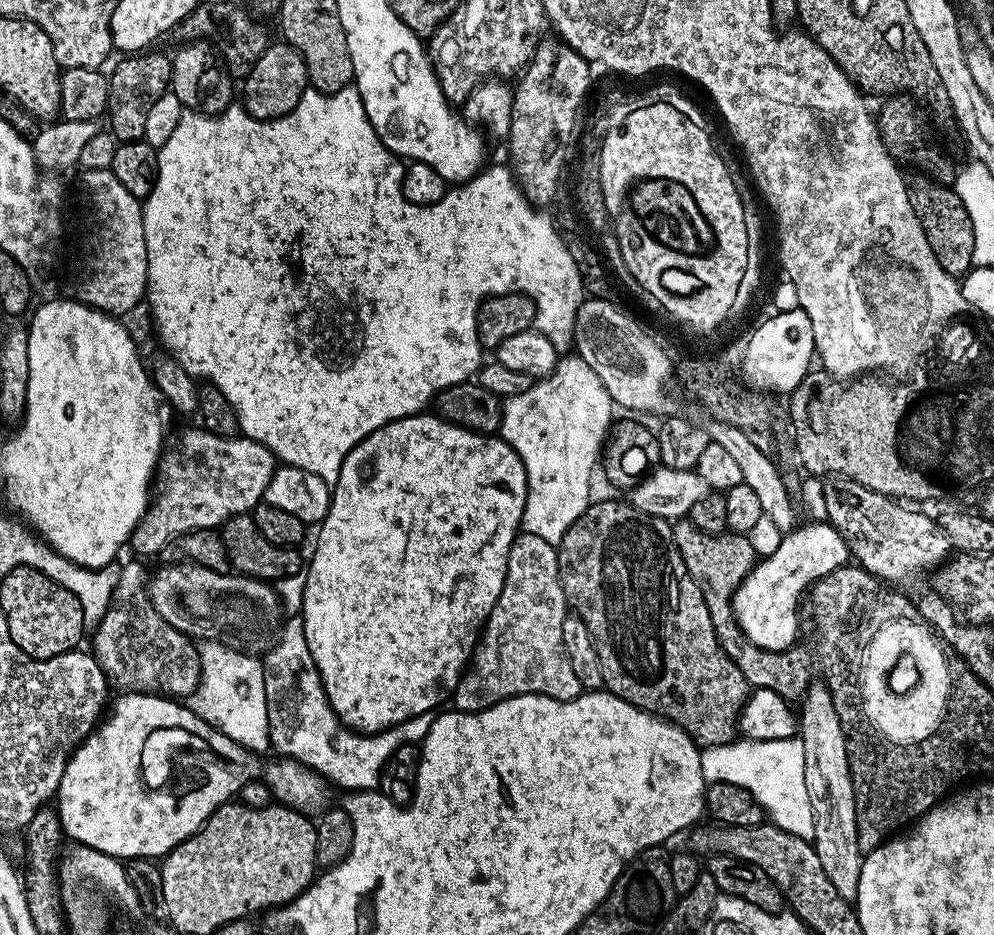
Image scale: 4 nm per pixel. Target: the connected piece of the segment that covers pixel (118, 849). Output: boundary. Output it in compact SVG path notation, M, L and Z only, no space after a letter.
M129 692L120 694L116 700L116 705L103 717L102 723L85 738L82 744L76 745L76 751L68 759L66 770L60 779L60 789L54 797L54 807L60 814L60 825L64 828L65 837L69 841L84 844L88 848L98 850L107 856L114 856L121 862L138 860L141 858L163 858L169 852L173 852L183 840L190 838L196 831L204 825L222 805L229 803L232 796L243 793L247 780L256 780L263 770L264 764L252 752L247 752L245 745L241 741L232 739L227 732L219 732L217 728L211 728L206 721L198 718L187 703L176 698L169 698L164 694L153 694L150 692Z

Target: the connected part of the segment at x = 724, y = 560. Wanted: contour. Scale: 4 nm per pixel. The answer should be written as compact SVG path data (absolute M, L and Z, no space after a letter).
M680 518L672 524L672 540L676 549L682 554L682 562L686 562L686 570L694 578L694 582L704 592L706 610L710 610L710 622L714 622L714 634L722 646L722 650L734 662L740 664L740 656L744 652L751 652L748 640L740 640L741 628L738 626L736 616L732 613L732 596L738 586L750 575L758 563L754 546L744 534L706 534L694 526L687 518Z

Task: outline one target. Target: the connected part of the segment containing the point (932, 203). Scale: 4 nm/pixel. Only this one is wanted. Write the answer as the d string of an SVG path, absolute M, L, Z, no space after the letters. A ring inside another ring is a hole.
M920 174L910 184L912 205L920 219L922 230L926 234L926 242L930 242L930 250L934 250L934 258L938 258L938 266L946 270L946 274L963 278L972 271L974 265L974 226L970 222L970 214L966 214L966 206L962 206L962 198L951 188L943 188L935 184L936 180Z

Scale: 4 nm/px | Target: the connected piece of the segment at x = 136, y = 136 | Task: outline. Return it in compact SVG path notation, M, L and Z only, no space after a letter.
M145 50L135 54L125 55L120 58L120 61L116 64L116 69L110 72L108 76L108 111L106 113L106 121L108 120L107 127L110 129L113 136L116 137L117 141L123 142L125 140L142 140L146 134L146 118L150 114L150 106L154 106L154 102L158 102L158 98L162 98L162 94L169 91L172 83L172 56L169 53L156 52L157 50Z

